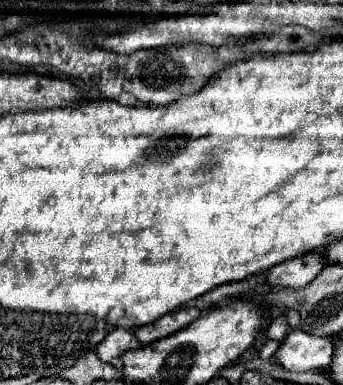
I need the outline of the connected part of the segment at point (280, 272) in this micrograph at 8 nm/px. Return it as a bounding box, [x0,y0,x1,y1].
[267,252,325,288]

